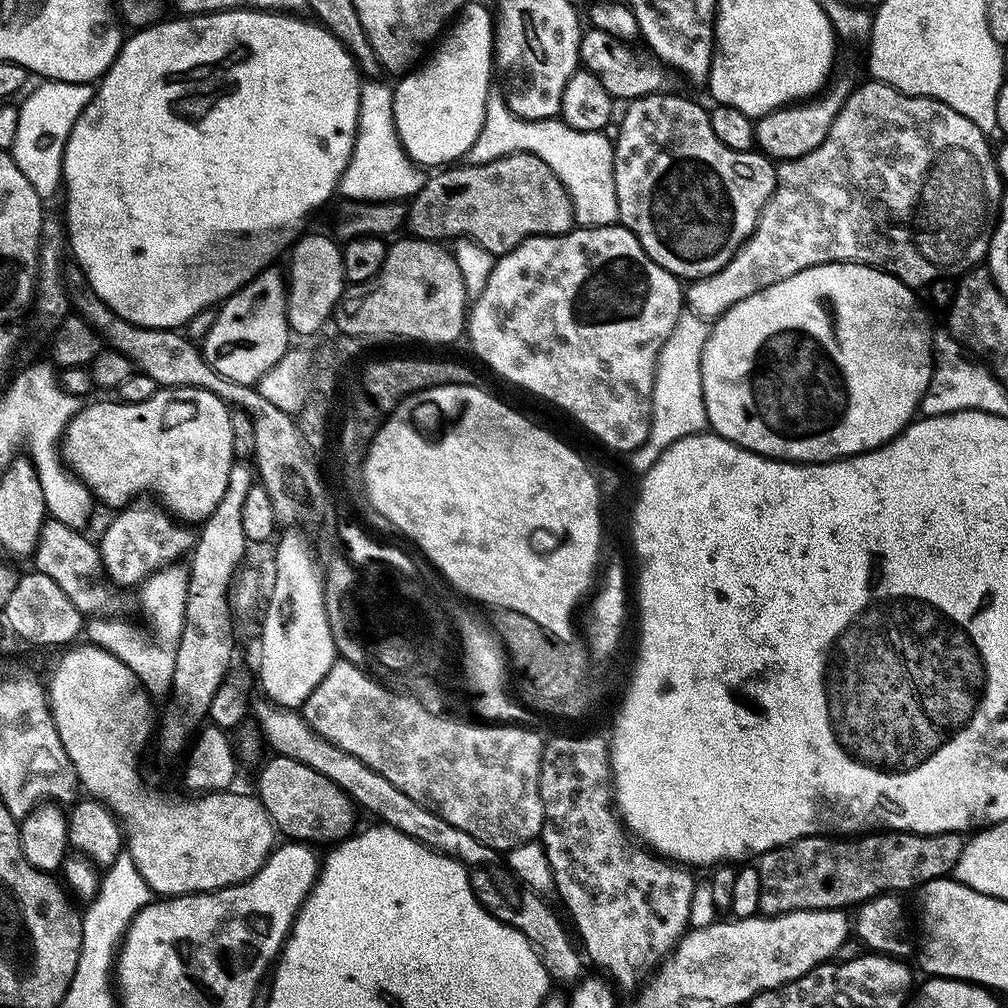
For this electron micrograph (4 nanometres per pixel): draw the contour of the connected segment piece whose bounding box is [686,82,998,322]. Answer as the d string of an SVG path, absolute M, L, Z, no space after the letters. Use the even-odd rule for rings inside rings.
M879 82L867 83L849 95L826 142L822 142L822 146L818 146L814 154L806 154L806 158L789 160L779 165L776 174L776 193L770 198L766 210L760 216L756 232L745 242L740 253L732 259L730 266L726 266L726 270L710 278L695 281L687 289L686 300L695 315L703 316L709 322L715 322L740 302L746 302L746 298L754 298L754 294L770 290L770 286L778 286L778 282L786 282L786 278L794 278L806 270L827 264L864 264L867 268L877 268L887 276L893 276L913 290L921 290L920 288L924 287L927 289L935 282L949 279L949 276L953 275L952 272L963 260L988 220L986 176L995 177L998 172L997 157L988 149L989 137L982 130L978 130L978 126L974 126L970 118L958 114L958 110L950 110L950 106L942 102L921 96L907 96Z

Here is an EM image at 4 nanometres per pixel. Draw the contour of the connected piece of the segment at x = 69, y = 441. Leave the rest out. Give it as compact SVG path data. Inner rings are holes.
M166 388L158 394L154 394L154 398L150 398L150 402L142 402L141 404L113 402L113 404L92 404L89 408L87 405L81 407L80 413L69 422L67 430L64 431L62 437L62 460L68 471L81 484L86 485L92 491L93 497L99 503L101 500L108 508L114 508L113 510L125 509L133 502L147 497L147 492L153 492L157 496L155 499L177 521L183 522L188 526L200 526L210 518L210 514L214 514L214 510L218 510L218 502L222 502L222 497L226 495L226 486L230 486L230 470L238 460L236 451L234 450L232 414L233 409L229 405L222 403L217 396L210 394L206 390L198 390L197 388Z

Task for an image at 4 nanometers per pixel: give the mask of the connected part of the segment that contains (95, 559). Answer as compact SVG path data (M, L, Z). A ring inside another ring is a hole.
M49 519L45 522L42 532L38 538L38 545L34 555L34 568L44 576L54 580L62 592L72 600L74 606L86 618L103 615L110 604L109 592L102 588L95 592L92 580L103 571L102 558L99 547L90 542L81 532L76 532L65 523Z

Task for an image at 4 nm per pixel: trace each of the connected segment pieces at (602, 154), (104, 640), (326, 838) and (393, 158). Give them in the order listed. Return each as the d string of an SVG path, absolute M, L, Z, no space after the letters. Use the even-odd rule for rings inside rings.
M494 88L488 93L482 132L465 156L465 161L469 166L488 165L518 153L530 153L554 170L571 194L579 227L606 228L619 223L617 183L614 182L615 143L609 141L605 133L576 131L559 119L520 119L509 109L503 93Z
M167 566L153 573L138 588L140 593L140 608L148 619L148 628L152 636L143 636L135 632L128 624L120 620L106 620L96 618L87 625L87 643L114 654L118 662L130 666L140 683L148 689L153 697L167 697L172 691L174 682L174 666L180 649L182 630L186 622L186 606L188 605L188 577L189 573L180 566Z
M277 754L272 758L261 770L254 792L281 837L288 836L284 838L309 846L332 846L349 839L357 831L358 808L351 796L334 781L294 758Z
M372 78L360 86L360 117L356 131L354 154L346 166L344 176L340 180L339 195L347 200L360 200L362 203L390 203L392 201L408 202L424 188L425 169L415 164L406 154L400 141L400 135L394 122L394 88L390 83L383 84L383 79Z

